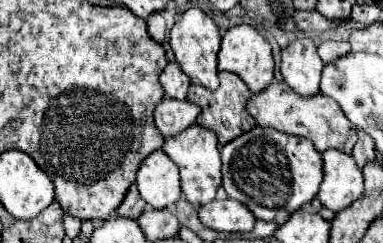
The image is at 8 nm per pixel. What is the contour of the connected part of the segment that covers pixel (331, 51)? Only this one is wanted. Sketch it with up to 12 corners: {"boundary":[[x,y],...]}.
{"boundary":[[348,41],[322,42],[317,52],[324,65],[346,55]]}

